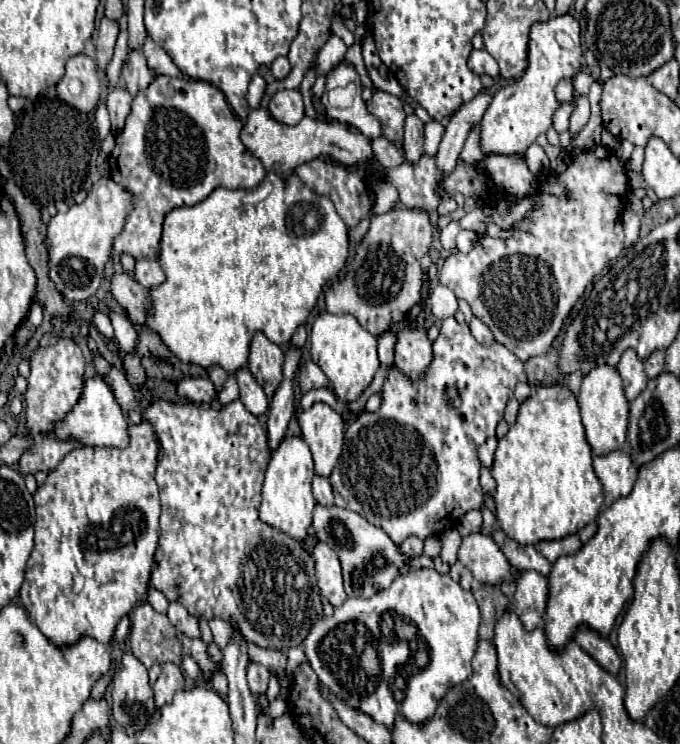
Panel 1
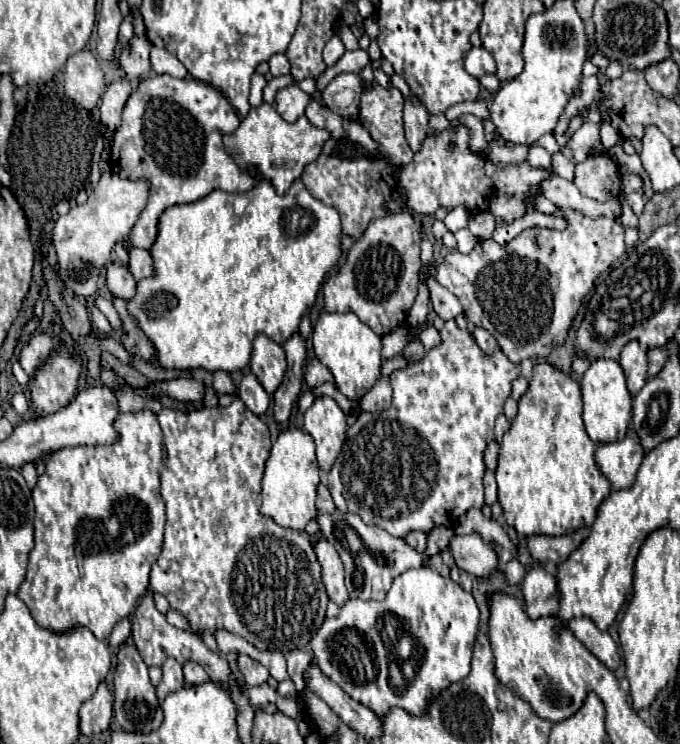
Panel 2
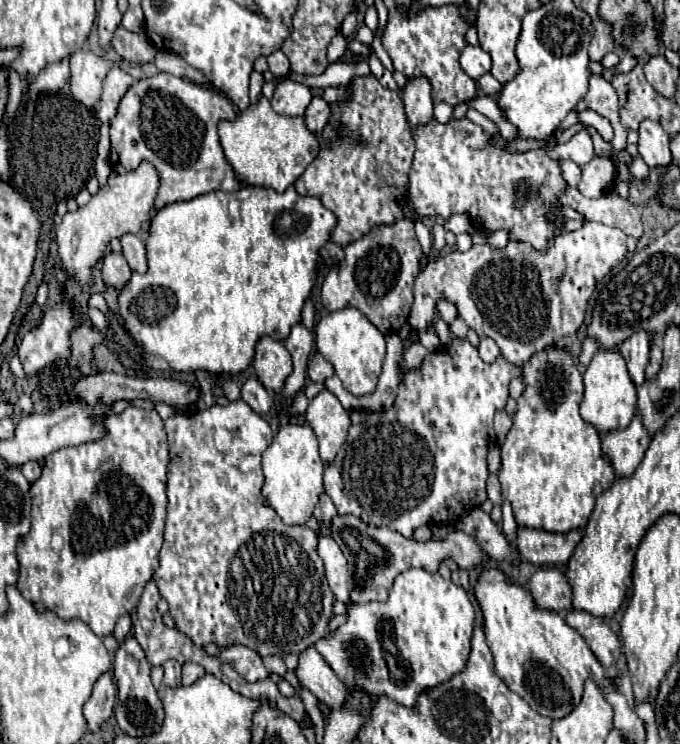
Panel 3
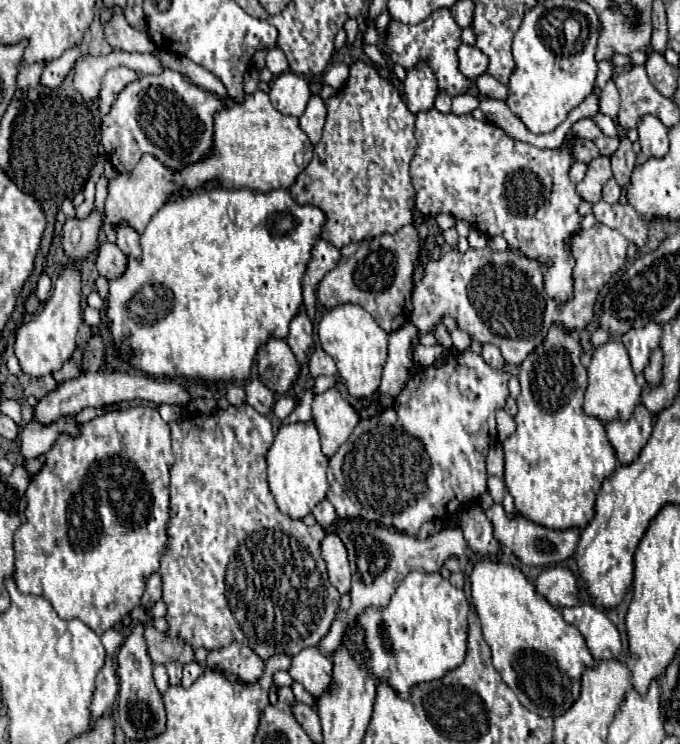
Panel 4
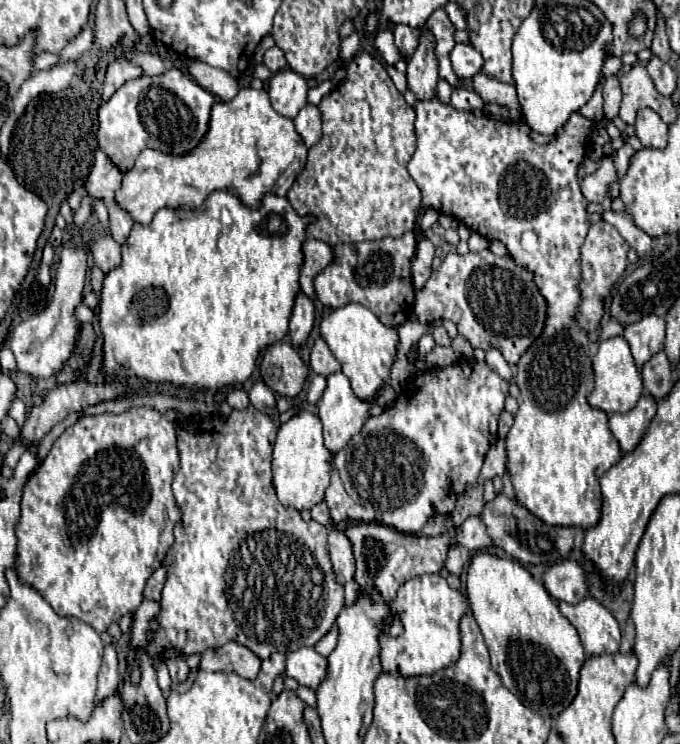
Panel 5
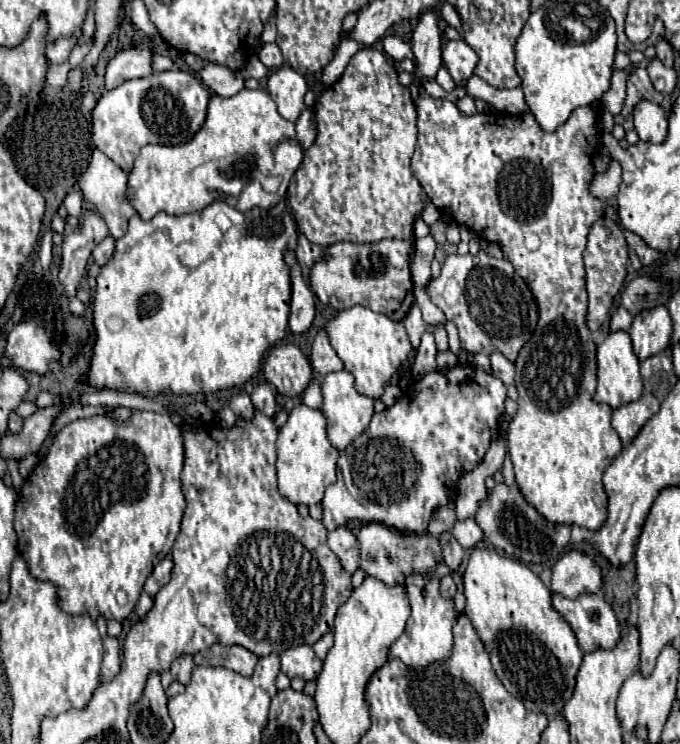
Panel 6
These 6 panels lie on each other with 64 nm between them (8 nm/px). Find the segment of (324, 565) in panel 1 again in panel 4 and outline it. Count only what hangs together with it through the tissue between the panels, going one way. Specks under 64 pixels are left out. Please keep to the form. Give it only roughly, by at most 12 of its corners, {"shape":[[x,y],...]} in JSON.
{"shape":[[330,532],[322,542],[330,582],[346,594],[350,564],[342,540]]}

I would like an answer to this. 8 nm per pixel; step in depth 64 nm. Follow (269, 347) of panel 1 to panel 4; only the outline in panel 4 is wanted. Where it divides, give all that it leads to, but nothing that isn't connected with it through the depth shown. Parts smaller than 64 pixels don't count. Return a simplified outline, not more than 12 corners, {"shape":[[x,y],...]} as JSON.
{"shape":[[286,340],[258,350],[260,380],[288,394],[300,366]]}

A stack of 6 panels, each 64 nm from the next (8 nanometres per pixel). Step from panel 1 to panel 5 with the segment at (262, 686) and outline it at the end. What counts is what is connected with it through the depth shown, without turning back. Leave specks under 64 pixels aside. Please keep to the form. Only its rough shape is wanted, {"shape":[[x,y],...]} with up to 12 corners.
{"shape":[[238,642],[200,654],[202,670],[254,680],[260,658]]}

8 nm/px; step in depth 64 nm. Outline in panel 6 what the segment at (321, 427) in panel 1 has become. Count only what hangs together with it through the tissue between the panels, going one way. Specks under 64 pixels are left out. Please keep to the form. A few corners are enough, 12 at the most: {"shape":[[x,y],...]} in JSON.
{"shape":[[348,370],[322,380],[328,438],[344,450],[364,432],[374,400]]}

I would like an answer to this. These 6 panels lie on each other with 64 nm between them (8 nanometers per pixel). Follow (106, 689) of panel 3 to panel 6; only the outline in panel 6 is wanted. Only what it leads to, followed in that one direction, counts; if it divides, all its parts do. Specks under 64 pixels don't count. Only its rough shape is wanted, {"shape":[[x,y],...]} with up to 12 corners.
{"shape":[[104,638],[102,680],[112,680],[120,670],[120,644]]}

